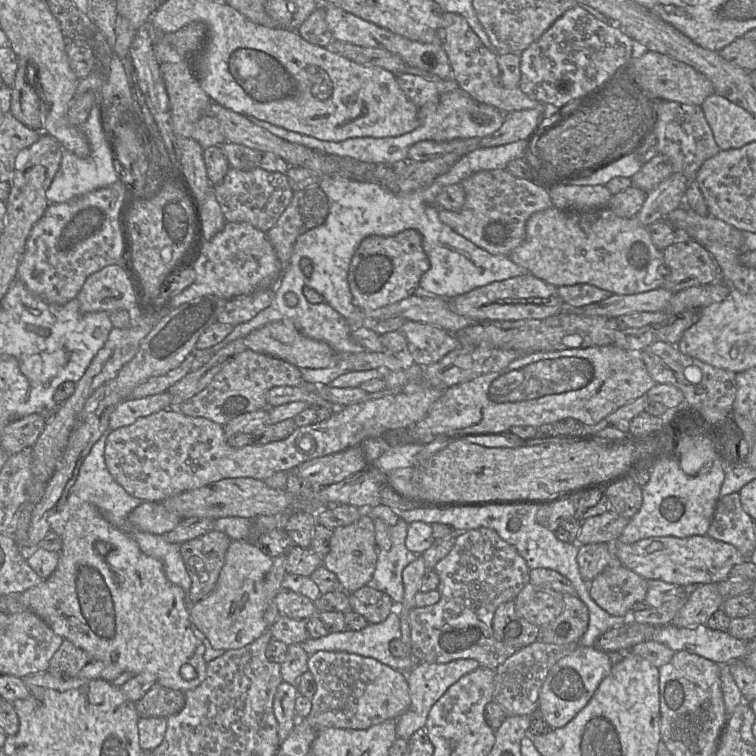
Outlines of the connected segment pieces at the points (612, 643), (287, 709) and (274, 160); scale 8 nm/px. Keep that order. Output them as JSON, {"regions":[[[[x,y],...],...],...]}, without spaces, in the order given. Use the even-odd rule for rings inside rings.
{"regions":[[[[628,621],[619,628],[602,634],[596,642],[596,648],[604,652],[630,652],[638,643],[651,640],[656,626]]],[[[281,681],[277,687],[273,710],[278,723],[278,737],[283,742],[295,726],[298,718],[295,713],[295,700],[299,695],[296,687]]],[[[226,141],[222,149],[230,168],[243,171],[260,168],[269,172],[286,174],[290,167],[285,160],[273,153],[252,149],[238,143]]]]}

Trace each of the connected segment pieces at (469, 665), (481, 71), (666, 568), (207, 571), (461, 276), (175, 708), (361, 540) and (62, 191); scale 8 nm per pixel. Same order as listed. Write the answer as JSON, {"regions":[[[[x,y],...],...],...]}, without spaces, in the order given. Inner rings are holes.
{"regions":[[[[458,659],[441,664],[417,662],[415,667],[406,674],[410,707],[397,719],[397,737],[409,740],[417,730],[424,728],[430,709],[438,699],[462,676],[472,672],[479,666],[479,662],[475,659]]],[[[444,14],[443,47],[458,86],[474,100],[491,105],[503,113],[538,108],[544,105],[529,97],[519,87],[506,88],[500,83],[497,54],[489,50],[460,15]]],[[[708,535],[689,536],[684,538],[673,536],[652,537],[633,544],[625,544],[616,540],[607,544],[609,544],[609,552],[613,558],[618,560],[624,567],[632,570],[643,578],[647,580],[661,580],[685,588],[723,582],[729,578],[729,573],[734,566],[743,563],[745,560],[749,560],[745,559],[741,552],[733,545],[715,540]]],[[[212,530],[179,545],[191,578],[188,602],[193,604],[206,597],[215,587],[230,546],[225,533]]],[[[342,176],[322,177],[319,185],[330,202],[326,221],[297,238],[290,262],[273,291],[270,306],[250,321],[234,326],[222,342],[210,348],[212,353],[269,323],[289,320],[303,335],[329,344],[338,356],[337,363],[332,367],[300,369],[304,382],[329,386],[337,377],[349,372],[348,356],[366,350],[351,336],[354,327],[349,320],[354,319],[359,310],[349,288],[348,272],[359,244],[371,235],[391,237],[408,229],[417,230],[422,235],[423,249],[430,263],[430,268],[420,279],[419,288],[448,300],[493,282],[527,273],[508,256],[490,254],[440,221],[436,197],[442,188],[436,179],[428,186],[406,194],[397,194],[375,183],[359,182]],[[303,258],[309,259],[312,265],[312,273],[308,277],[299,265]],[[304,287],[317,291],[325,302],[310,303],[304,296]],[[288,292],[294,293],[298,299],[294,307],[288,306],[285,301]]],[[[156,683],[135,702],[139,718],[168,717],[179,712],[185,704],[185,693]]],[[[363,514],[355,523],[333,530],[330,551],[323,557],[323,566],[337,576],[341,589],[349,594],[368,584],[375,571],[377,559],[374,524],[369,515]]],[[[102,117],[102,123],[96,123],[92,127],[88,127],[87,122],[88,120],[86,120],[79,127],[81,127],[82,131],[84,132],[86,136],[86,139],[90,147],[90,154],[86,158],[80,158],[68,150],[65,150],[65,149],[63,150],[59,169],[57,173],[55,174],[50,186],[46,190],[46,199],[48,200],[50,204],[63,203],[63,202],[70,201],[81,195],[87,194],[94,190],[113,184],[114,182],[119,180],[118,174],[115,171],[114,166],[113,166],[114,159],[111,154],[110,140],[107,136],[107,131],[103,124],[103,117]]]]}

